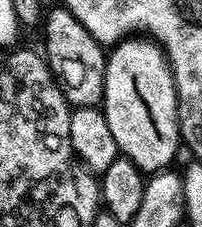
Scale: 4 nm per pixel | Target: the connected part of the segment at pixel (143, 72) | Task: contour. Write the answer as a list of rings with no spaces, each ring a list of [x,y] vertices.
[[[130,37],[122,39],[120,43],[116,44],[108,52],[105,61],[105,98],[103,100],[103,110],[107,117],[107,126],[111,129],[111,134],[115,137],[115,145],[118,152],[124,158],[131,160],[135,166],[139,168],[143,173],[156,173],[164,171],[170,166],[175,157],[175,149],[181,142],[181,130],[179,129],[179,121],[177,120],[177,86],[173,80],[173,70],[169,68],[169,61],[165,58],[165,52],[160,43],[154,43],[152,39],[148,37]]]

